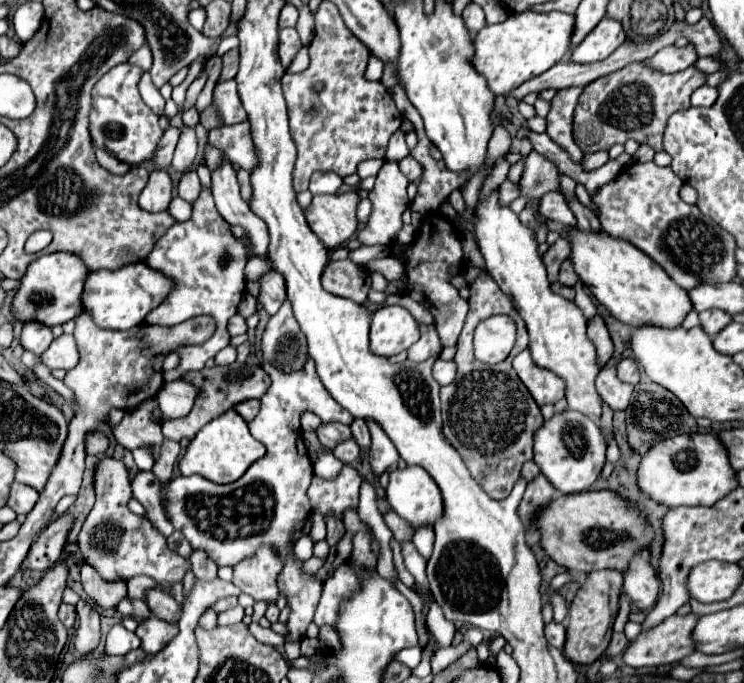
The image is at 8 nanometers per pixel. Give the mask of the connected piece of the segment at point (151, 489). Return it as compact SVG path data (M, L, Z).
M138 472L132 480L134 498L146 508L146 518L164 534L170 536L174 526L166 520L160 506L160 482L152 472Z

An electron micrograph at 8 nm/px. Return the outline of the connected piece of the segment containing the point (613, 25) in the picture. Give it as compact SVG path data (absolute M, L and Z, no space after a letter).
M602 18L598 26L578 44L578 48L570 54L572 62L598 62L608 58L622 42L626 40L626 32L622 22L614 22L614 18Z

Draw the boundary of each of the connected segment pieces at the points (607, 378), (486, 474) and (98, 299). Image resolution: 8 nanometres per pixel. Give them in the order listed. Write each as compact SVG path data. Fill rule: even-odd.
M602 368L602 372L596 378L596 390L602 396L602 400L616 412L626 410L632 398L634 386L624 384L616 378L616 368Z
M482 274L476 282L472 282L470 290L470 312L458 338L458 352L454 358L458 374L452 384L440 390L444 436L458 450L458 454L462 454L462 460L468 466L472 478L484 488L484 492L494 500L502 500L512 492L514 482L518 482L522 464L532 460L532 438L544 420L534 398L512 368L514 356L528 348L524 320L512 306L512 300L498 288L498 284L488 274ZM494 314L508 314L510 318L514 318L518 326L518 338L514 352L502 364L488 366L474 358L472 334L482 320Z
M136 262L136 264L126 264L118 270L90 272L82 294L82 302L86 312L92 314L94 322L100 328L130 330L142 324L146 320L146 314L150 314L150 310L154 310L160 302L166 300L166 294L170 294L170 288L174 288L174 282L170 282L166 274L146 266L144 262Z

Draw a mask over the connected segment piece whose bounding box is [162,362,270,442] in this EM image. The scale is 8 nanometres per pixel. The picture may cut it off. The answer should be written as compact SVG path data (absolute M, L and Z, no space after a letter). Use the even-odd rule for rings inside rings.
M234 362L230 366L214 366L214 368L204 368L204 370L190 370L190 372L182 374L178 380L190 382L192 386L196 386L198 388L198 396L196 396L194 408L192 408L192 412L188 416L178 418L178 420L168 420L166 424L162 424L162 434L168 440L174 440L174 442L180 442L184 438L192 440L196 436L196 432L206 422L210 422L218 414L234 408L238 402L244 402L244 400L250 400L250 398L260 398L266 392L266 388L270 386L270 378L262 370L260 364L242 366L238 362Z

